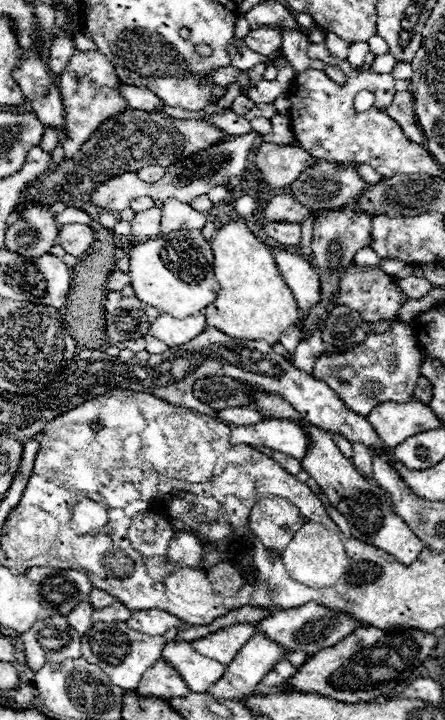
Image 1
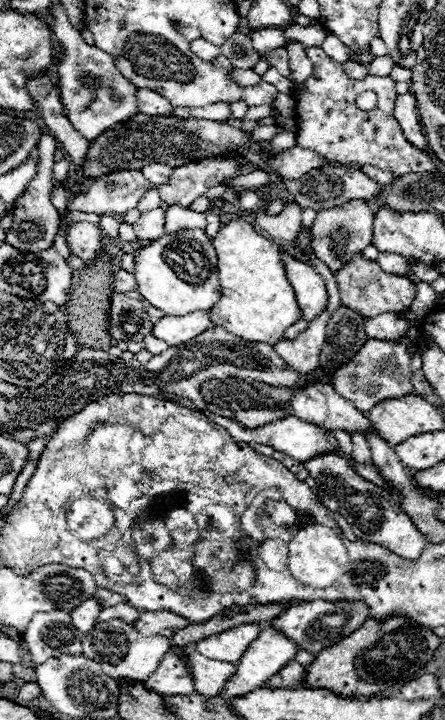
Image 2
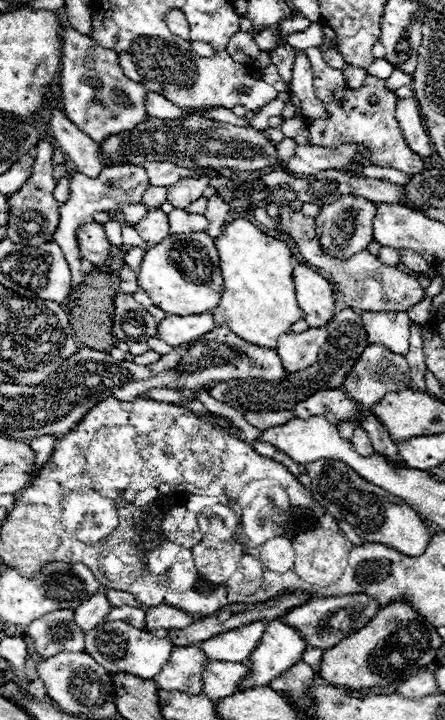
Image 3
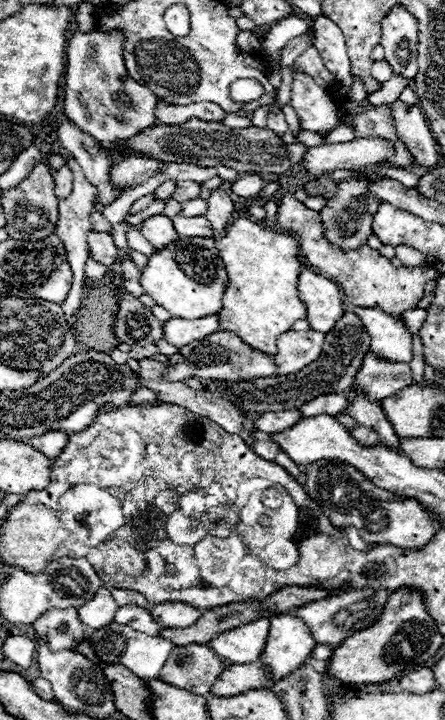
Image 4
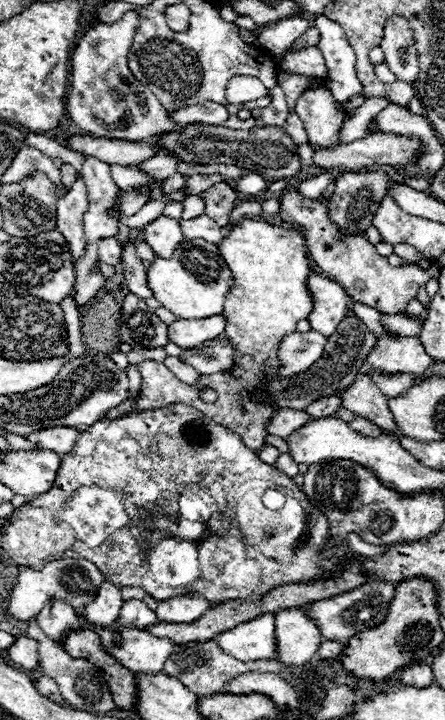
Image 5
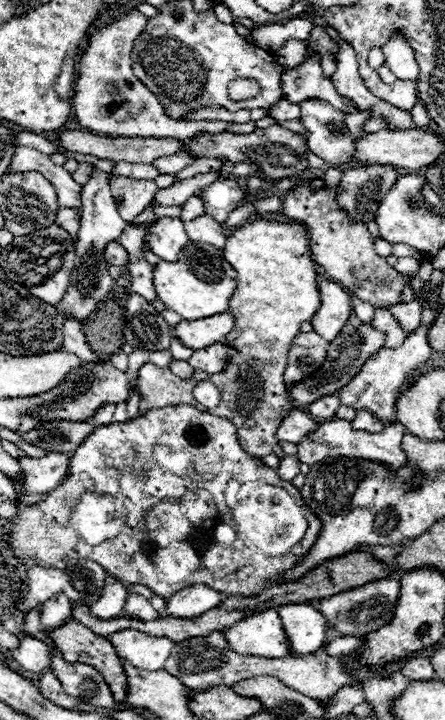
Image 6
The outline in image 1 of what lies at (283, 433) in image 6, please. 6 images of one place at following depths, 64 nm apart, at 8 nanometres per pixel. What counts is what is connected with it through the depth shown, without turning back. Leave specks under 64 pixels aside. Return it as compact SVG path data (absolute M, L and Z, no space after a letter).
M244 406L216 410L216 418L222 420L224 424L236 424L236 426L248 426L248 424L256 424L256 422L264 420L264 418L260 418L260 414L256 410L244 408Z

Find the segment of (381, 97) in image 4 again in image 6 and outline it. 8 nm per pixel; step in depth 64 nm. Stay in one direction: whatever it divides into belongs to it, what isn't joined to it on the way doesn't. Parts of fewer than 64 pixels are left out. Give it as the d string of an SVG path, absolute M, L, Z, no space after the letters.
M358 110L356 114L348 114L346 126L350 128L350 134L354 134L354 138L364 136L364 122L370 118L372 118L372 114L366 114L366 110Z

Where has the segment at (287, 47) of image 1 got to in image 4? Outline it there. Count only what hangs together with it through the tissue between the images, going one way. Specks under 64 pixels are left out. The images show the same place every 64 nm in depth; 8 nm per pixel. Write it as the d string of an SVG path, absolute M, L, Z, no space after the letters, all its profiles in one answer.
M294 72L292 108L304 130L320 132L336 126L336 106L332 98L304 72Z

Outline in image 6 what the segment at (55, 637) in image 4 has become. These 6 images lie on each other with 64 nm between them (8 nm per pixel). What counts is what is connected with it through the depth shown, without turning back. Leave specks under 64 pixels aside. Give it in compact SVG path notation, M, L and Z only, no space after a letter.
M58 594L58 598L50 598L50 602L44 602L42 612L40 612L42 628L46 632L50 632L50 630L56 630L58 626L70 622L72 620L70 610L72 610L72 602L66 596Z

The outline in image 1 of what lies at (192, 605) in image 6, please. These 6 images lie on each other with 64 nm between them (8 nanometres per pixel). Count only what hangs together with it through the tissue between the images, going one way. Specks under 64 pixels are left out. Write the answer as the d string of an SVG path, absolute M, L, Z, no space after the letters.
M138 610L132 614L132 618L126 620L126 624L132 630L138 630L148 636L164 636L166 630L170 630L172 626L180 626L182 622L162 610Z

